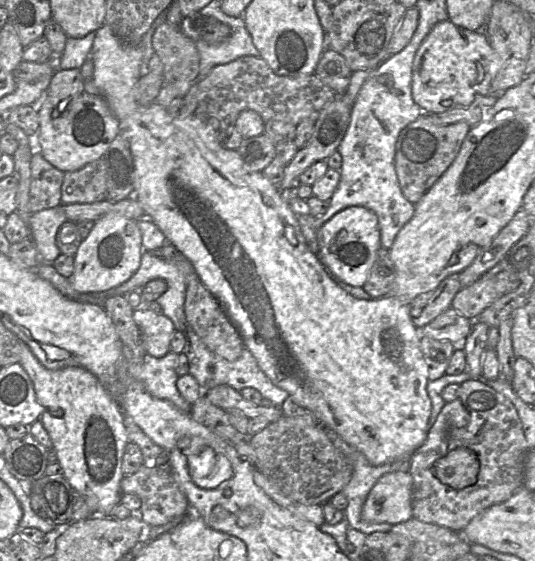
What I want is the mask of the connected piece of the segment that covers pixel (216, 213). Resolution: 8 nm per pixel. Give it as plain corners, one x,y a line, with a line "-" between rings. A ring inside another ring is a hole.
105,23
103,24
96,32
95,38
93,41
90,59
93,62
93,82
97,87
99,94
102,95
113,114
117,117
120,122
120,130
126,131
126,137
130,144
130,151
133,159
134,165
134,191
129,197
134,197
140,205
143,207
145,211
145,215
147,218
152,220
157,227
164,233
168,242
172,243
178,251
190,262
193,267
194,272
199,277
201,283
216,297
222,306
223,310
227,314
228,318
234,324
236,329
238,330
244,346
252,353
255,357
259,367
261,370
269,377
269,379
278,387
288,391
289,394
293,395
296,399
298,399
303,406
312,411
315,416
330,426
347,444
351,445
359,452
361,452
368,462
371,465
379,466
386,463
391,463
403,459
410,458
416,450
418,450
423,443
425,442
428,435
428,421
431,415
432,404
431,400
427,393
427,384
429,382
428,378
428,367
425,362
423,352
420,345
420,329
417,328
410,317
410,302
408,300
401,300
395,296
384,296
381,298
371,298
371,299
358,299
347,293
343,288
340,287
338,279
336,279
322,264
321,260
318,258
319,256
315,255
310,248
308,247
302,230
299,225
299,221
297,216
291,211
288,203
285,203
279,194
279,189
276,185
273,185
268,179
266,179
261,172
253,171
249,168
249,166
244,162
242,157
240,156
237,150
230,150
225,148
221,141
219,140
217,134
214,132
212,127
208,125
206,122
200,120
195,115
190,115
187,117
180,117
179,115
173,115
167,112
161,105
153,102
147,106
139,105
135,100
135,86
142,76
142,51
139,48
139,45
129,45
123,43
112,31
112,29

